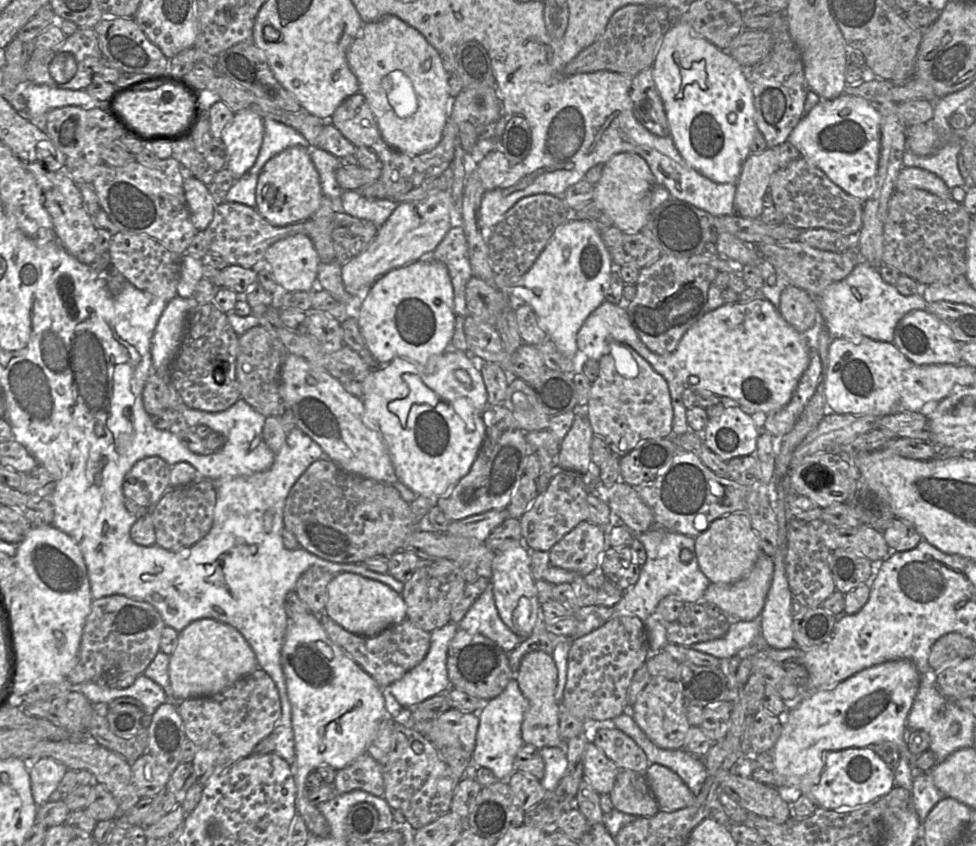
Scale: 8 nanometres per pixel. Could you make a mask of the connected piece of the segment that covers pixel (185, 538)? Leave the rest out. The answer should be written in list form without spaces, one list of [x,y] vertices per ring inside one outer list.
[[[197,478],[187,485],[170,488],[151,511],[155,545],[167,550],[180,550],[203,539],[213,526],[216,501],[215,485],[207,479]]]

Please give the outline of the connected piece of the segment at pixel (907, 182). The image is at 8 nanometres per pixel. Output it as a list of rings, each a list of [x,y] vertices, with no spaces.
[[[902,167],[898,175],[895,190],[922,189],[941,198],[951,198],[951,189],[936,174],[918,168]]]

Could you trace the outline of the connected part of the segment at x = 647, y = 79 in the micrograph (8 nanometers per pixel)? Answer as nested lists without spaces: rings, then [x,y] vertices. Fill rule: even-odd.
[[[652,67],[632,78],[630,97],[637,121],[659,137],[670,135],[670,128],[662,99],[652,76]]]

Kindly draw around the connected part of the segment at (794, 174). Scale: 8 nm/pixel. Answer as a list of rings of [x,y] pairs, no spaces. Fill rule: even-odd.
[[[801,156],[772,175],[769,190],[773,205],[782,215],[782,224],[799,230],[824,228],[844,235],[857,234],[862,227],[864,202],[847,194],[821,169]]]

